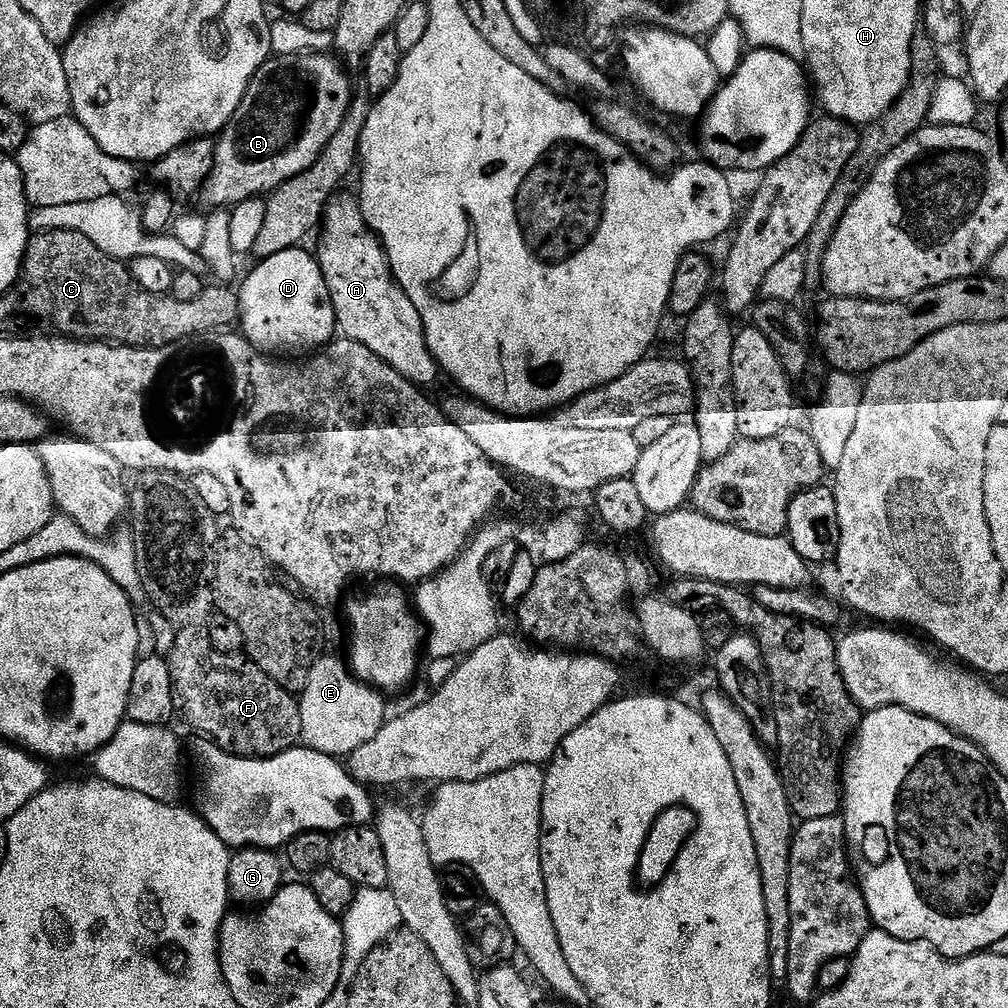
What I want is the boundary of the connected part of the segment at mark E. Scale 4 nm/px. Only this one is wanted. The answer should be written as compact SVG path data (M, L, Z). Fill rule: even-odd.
M321 654L318 662L314 662L314 670L310 670L310 678L299 697L302 744L322 754L346 758L382 730L386 719L385 697L371 684L357 678L345 661L343 664L338 657L328 655Z

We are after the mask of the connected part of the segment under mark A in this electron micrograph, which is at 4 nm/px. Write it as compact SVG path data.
M343 192L333 196L324 210L318 251L320 269L334 302L336 327L343 339L366 346L413 384L432 384L438 365L428 349L422 318L388 265L388 253L369 228L359 199Z

